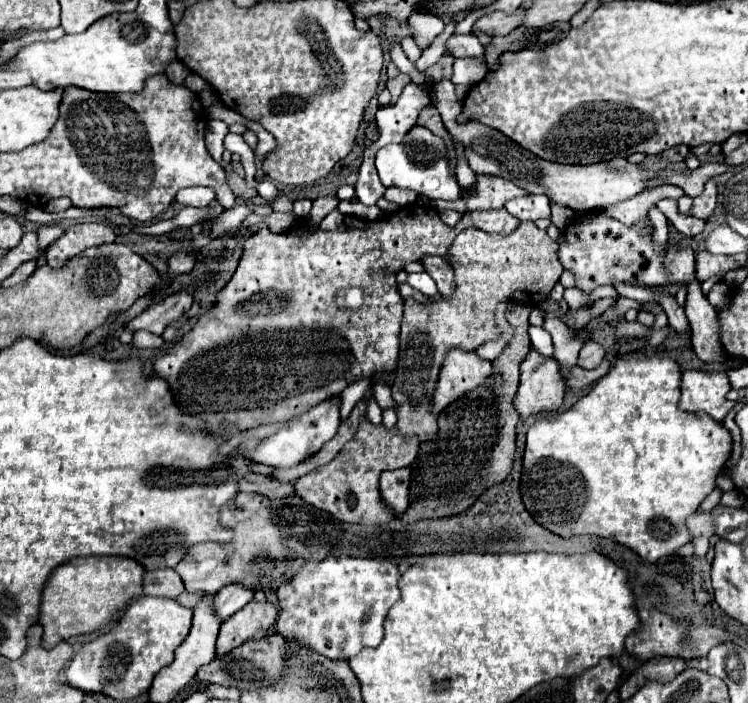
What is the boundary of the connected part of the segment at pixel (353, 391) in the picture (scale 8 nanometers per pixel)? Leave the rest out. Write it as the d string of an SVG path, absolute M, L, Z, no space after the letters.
M362 379L351 385L349 385L341 393L341 407L340 407L340 419L346 420L346 417L350 415L350 411L354 409L354 405L358 403L365 395L367 390L371 387L370 379Z

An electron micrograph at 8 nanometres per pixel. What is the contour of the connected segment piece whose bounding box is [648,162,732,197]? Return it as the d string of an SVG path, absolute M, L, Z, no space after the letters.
M704 163L700 165L696 171L692 173L660 173L658 177L652 179L652 183L648 183L648 187L654 187L654 185L662 185L662 183L674 183L678 187L684 189L684 193L688 197L696 197L702 193L704 189L704 183L713 176L723 174L732 167L726 163Z

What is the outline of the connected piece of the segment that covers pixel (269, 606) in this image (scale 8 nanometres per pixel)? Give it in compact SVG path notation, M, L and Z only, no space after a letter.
M250 601L236 615L228 617L216 641L216 655L224 655L254 635L266 635L278 617L278 607L270 601Z

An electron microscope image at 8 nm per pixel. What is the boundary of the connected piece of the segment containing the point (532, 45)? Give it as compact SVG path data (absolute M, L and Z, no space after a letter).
M552 23L550 27L522 31L514 29L506 37L492 37L492 43L486 47L486 65L490 71L498 67L498 59L502 53L508 51L520 51L520 49L542 49L554 41L560 41L568 35L570 25L568 23Z

